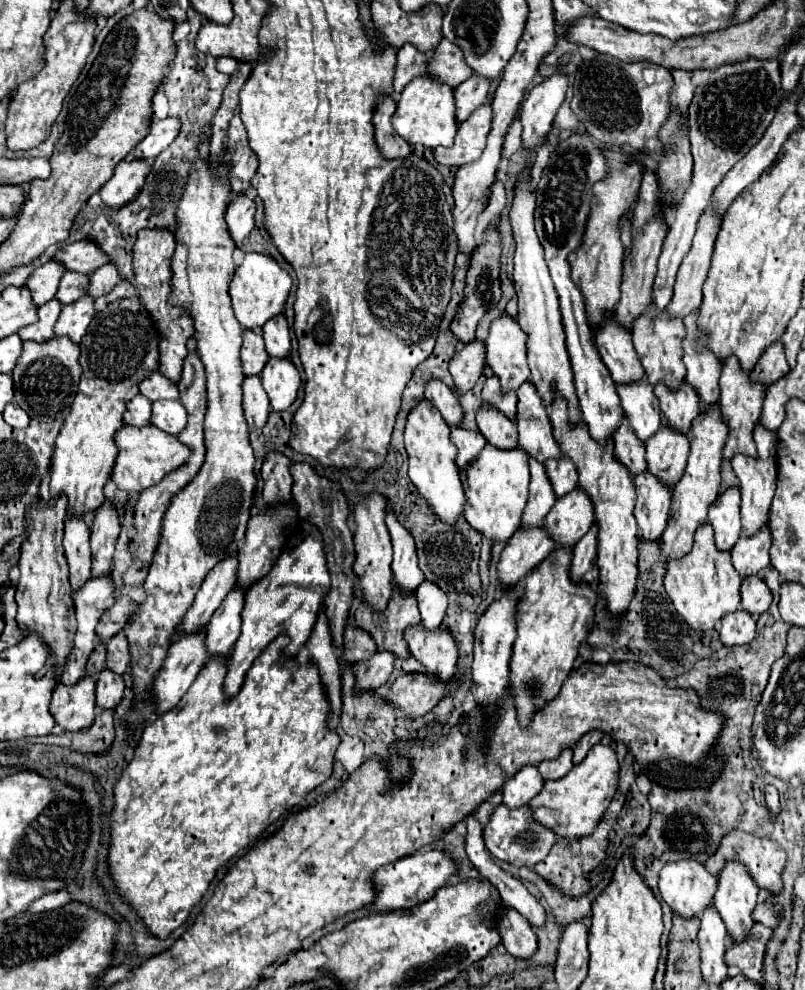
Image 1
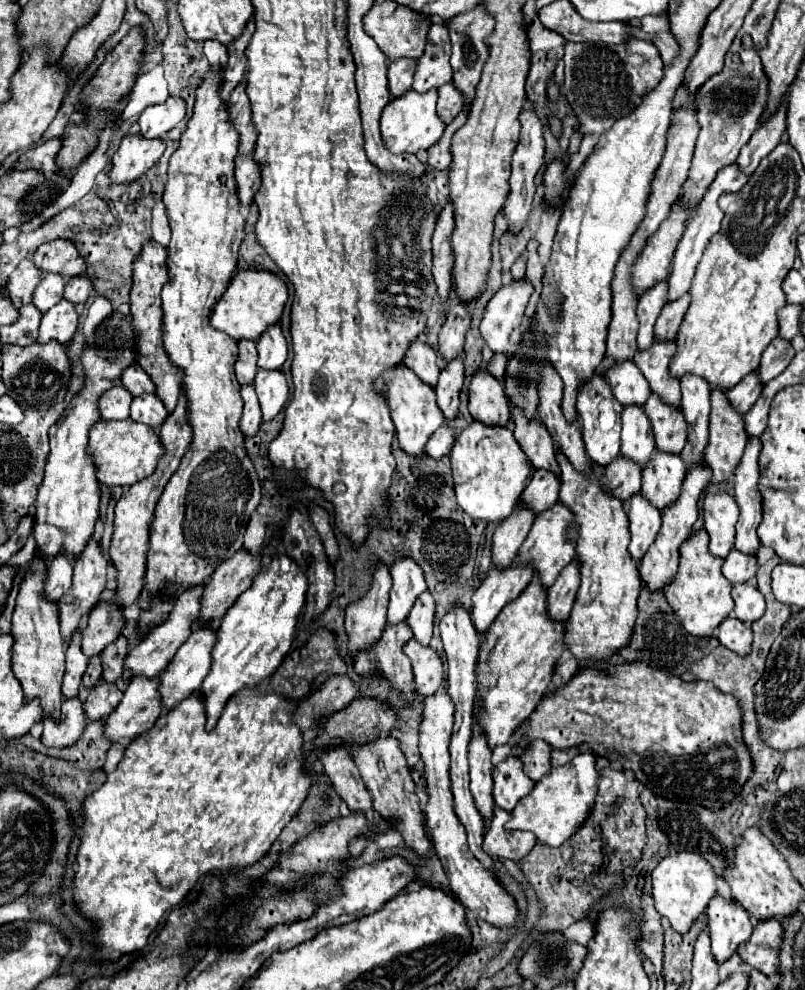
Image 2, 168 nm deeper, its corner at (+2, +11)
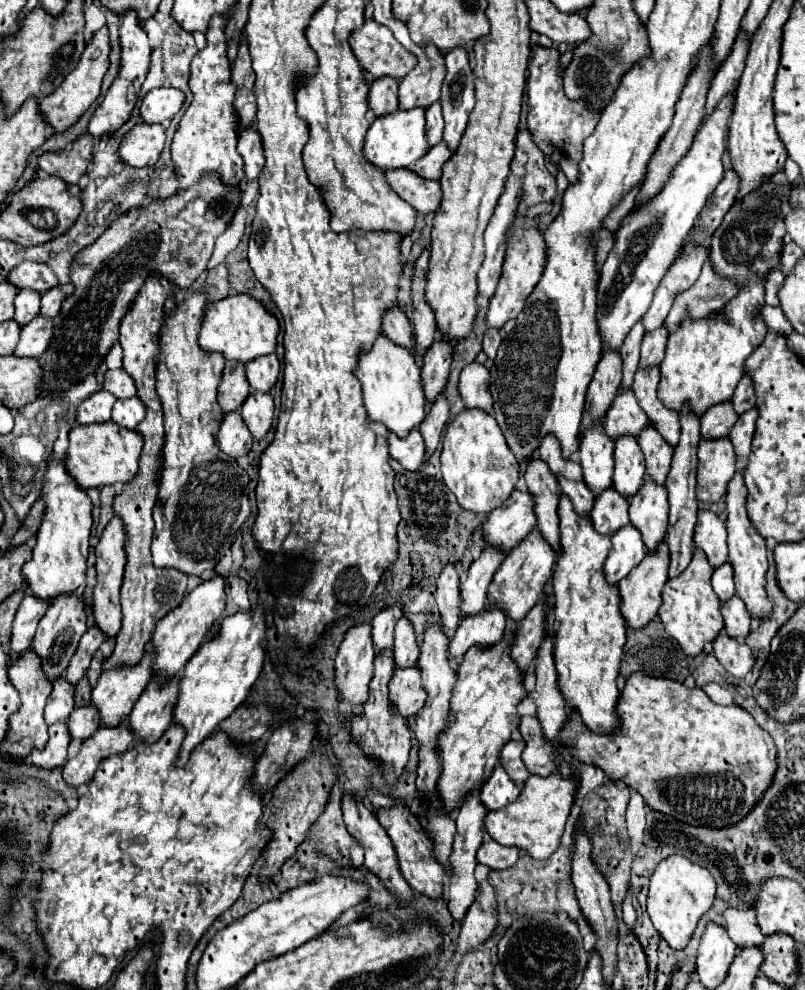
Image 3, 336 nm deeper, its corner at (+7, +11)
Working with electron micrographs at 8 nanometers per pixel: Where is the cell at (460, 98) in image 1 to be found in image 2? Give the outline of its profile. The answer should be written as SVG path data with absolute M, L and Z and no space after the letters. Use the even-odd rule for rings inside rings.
M446 83L438 89L438 117L444 123L452 123L452 119L462 111L462 93L454 89L454 83Z

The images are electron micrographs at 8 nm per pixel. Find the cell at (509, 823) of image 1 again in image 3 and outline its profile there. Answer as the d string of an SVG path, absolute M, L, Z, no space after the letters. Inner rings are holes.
M485 839L483 845L477 851L477 861L493 871L509 869L513 863L517 863L519 849L515 847L501 847L493 839Z

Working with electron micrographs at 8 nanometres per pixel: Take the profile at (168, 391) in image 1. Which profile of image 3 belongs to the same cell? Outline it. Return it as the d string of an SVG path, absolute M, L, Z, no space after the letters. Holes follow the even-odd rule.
M125 369L107 371L103 377L103 389L113 393L117 399L129 399L137 393L135 381L125 373Z

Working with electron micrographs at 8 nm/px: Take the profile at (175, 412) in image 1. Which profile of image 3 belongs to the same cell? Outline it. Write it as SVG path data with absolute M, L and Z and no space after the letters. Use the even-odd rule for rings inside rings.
M137 397L123 399L113 405L111 421L115 421L117 425L121 425L125 429L135 429L137 421L141 421L143 417L145 417L145 405Z

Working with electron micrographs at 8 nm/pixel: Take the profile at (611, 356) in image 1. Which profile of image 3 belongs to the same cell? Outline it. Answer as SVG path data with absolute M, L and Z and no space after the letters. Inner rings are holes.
M619 389L617 399L605 415L605 433L611 441L619 437L639 437L639 433L649 425L643 409L637 403L637 397L631 389Z

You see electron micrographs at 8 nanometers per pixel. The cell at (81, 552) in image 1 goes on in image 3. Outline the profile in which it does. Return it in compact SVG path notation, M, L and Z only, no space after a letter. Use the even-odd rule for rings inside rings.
M25 595L21 601L15 621L13 621L13 633L11 633L11 645L9 645L9 659L15 661L19 659L21 653L25 653L33 641L35 629L39 619L45 615L49 601L37 601L37 597Z

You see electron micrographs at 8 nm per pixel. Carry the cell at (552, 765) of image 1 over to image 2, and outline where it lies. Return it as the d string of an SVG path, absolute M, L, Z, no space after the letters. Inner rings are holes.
M534 741L526 753L520 757L522 763L524 763L524 771L530 779L538 781L542 779L546 773L552 771L552 761L550 761L550 753L552 753L552 747L544 741Z

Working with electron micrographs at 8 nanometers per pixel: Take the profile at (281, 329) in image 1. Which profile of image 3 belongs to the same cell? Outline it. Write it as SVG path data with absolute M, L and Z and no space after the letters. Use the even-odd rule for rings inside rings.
M267 355L267 357L259 357L255 361L251 361L245 367L245 375L251 387L251 393L265 393L269 391L279 375L279 361L275 355Z

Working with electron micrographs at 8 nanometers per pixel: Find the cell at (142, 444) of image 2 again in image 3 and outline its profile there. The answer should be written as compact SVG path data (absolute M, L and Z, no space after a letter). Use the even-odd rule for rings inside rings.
M113 421L75 425L69 431L69 449L65 455L65 469L81 489L105 487L113 483L129 483L139 469L139 453L143 437L137 431L123 429Z

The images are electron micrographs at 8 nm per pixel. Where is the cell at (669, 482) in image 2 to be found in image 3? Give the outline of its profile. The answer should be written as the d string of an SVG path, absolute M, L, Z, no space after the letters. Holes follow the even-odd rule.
M645 481L639 493L631 499L629 519L631 525L641 533L647 551L655 551L665 541L669 501L667 491L653 481Z

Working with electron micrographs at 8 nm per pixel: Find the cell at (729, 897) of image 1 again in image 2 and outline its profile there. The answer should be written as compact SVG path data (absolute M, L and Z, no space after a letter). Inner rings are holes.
M722 895L712 897L708 909L708 929L712 939L712 953L718 963L724 963L742 941L752 935L752 919L738 901L728 901Z

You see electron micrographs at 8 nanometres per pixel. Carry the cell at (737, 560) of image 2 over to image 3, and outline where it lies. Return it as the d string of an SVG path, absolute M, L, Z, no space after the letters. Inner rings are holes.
M729 563L717 567L713 571L713 577L711 577L711 585L713 585L713 591L715 595L719 597L721 603L725 603L729 597L735 595L735 587L733 587L733 569Z

